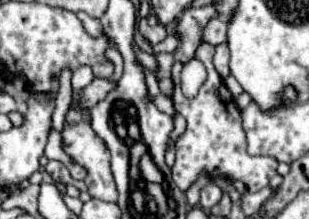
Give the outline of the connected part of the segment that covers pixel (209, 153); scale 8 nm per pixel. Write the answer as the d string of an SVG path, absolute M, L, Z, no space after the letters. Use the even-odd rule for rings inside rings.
M201 43L197 47L195 57L203 61L207 67L207 81L202 85L195 99L185 99L179 87L179 73L181 73L181 63L175 61L173 65L173 101L177 113L181 113L187 119L187 129L185 133L177 139L175 143L175 165L173 165L173 181L177 183L179 189L187 191L189 185L197 179L201 171L207 171L209 175L223 175L229 177L231 181L239 179L245 183L249 191L259 191L269 185L269 179L277 175L277 161L273 157L251 157L247 153L247 141L245 141L245 131L241 127L241 115L239 109L233 101L231 95L221 95L223 93L223 81L219 73L213 67L213 53L215 47L209 43Z

